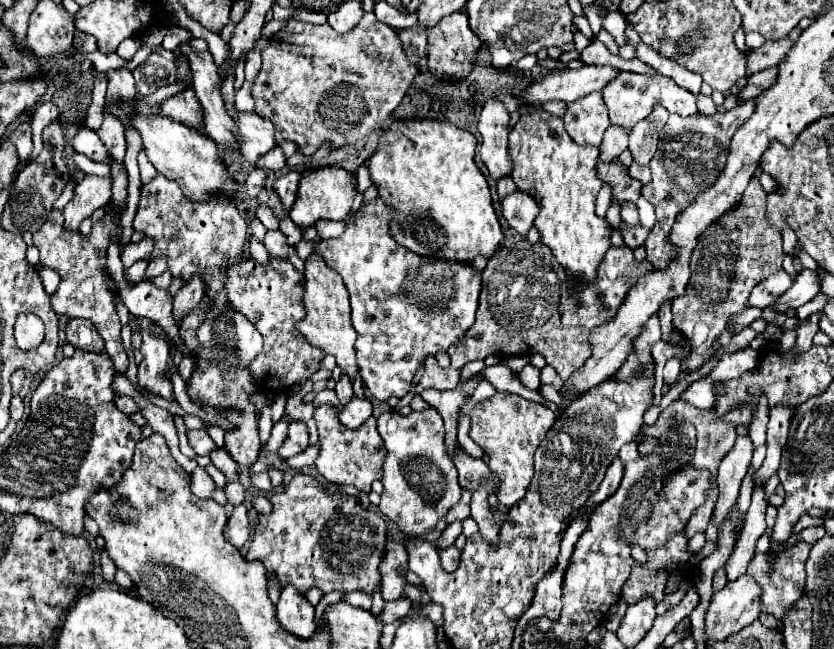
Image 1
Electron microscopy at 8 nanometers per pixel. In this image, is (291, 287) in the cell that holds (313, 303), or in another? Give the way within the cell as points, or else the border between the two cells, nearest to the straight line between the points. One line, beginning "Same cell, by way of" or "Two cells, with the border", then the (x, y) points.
Two cells, with the border (304, 274), (305, 291), (303, 292), (302, 303), (306, 314), (304, 318), (299, 320), (297, 328), (311, 343)

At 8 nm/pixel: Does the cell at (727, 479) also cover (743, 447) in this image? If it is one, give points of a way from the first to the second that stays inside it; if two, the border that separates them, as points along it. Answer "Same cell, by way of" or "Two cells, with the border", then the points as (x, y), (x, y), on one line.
Same cell, by way of (730, 470)

